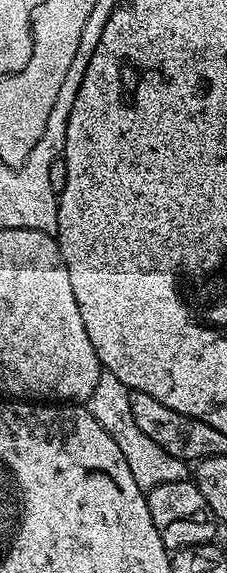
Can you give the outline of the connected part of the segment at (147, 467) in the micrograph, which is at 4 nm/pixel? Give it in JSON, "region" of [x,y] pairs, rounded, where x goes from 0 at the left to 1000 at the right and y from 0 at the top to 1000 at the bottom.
{"region":[[[449,646],[436,658],[436,672],[401,686],[374,709],[410,728],[449,742],[493,763],[493,768],[524,777],[524,787],[559,799],[559,812],[577,817],[595,843],[621,855],[652,857],[683,846],[736,845],[758,839],[833,836],[841,829],[837,813],[802,801],[753,798],[727,791],[683,770],[652,763],[648,756],[617,749],[595,736],[577,719],[573,679],[542,672],[524,658],[485,647]]]}

